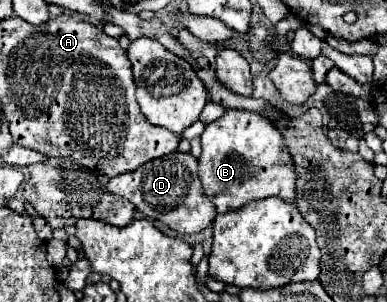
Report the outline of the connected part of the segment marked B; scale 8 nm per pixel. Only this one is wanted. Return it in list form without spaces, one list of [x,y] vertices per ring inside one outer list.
[[[226,110],[222,118],[204,128],[198,176],[220,214],[268,196],[278,196],[284,202],[296,196],[296,172],[282,134],[270,120],[246,110]]]

